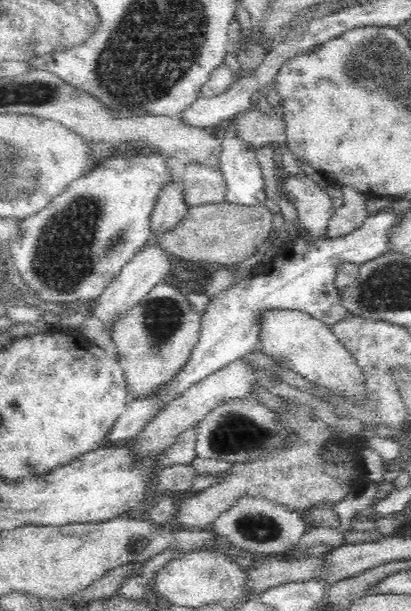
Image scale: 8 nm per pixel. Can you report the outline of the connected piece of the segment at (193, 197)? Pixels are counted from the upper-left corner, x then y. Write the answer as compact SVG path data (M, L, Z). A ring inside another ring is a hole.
M189 163L185 165L185 171L180 176L181 191L183 191L183 199L188 208L200 204L220 203L226 200L226 184L222 170L217 167L205 167L197 163Z

